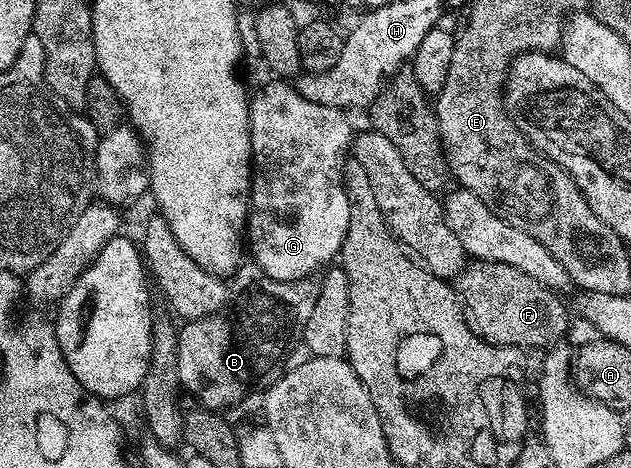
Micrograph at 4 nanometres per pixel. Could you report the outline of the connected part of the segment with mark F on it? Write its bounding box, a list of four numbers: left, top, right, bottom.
[456,260,566,351]

